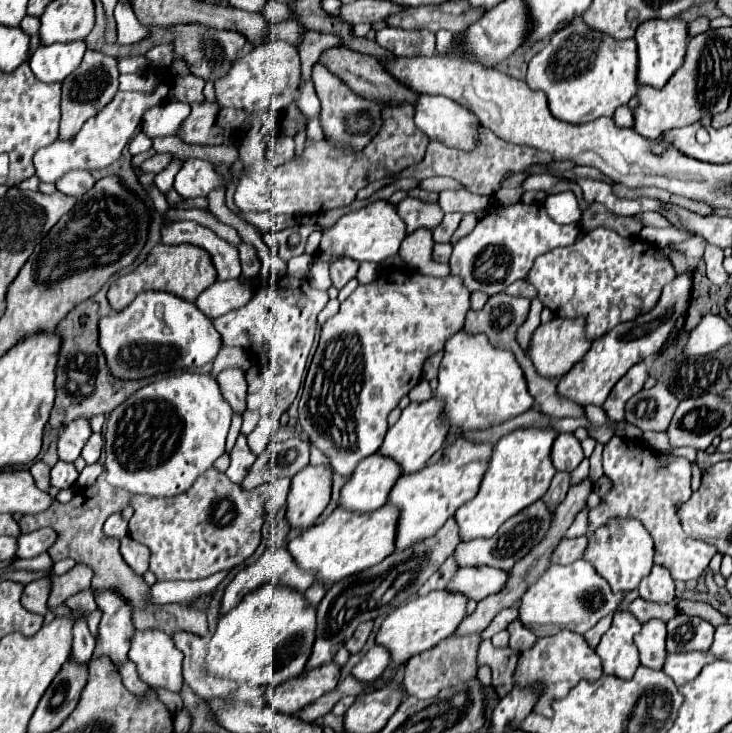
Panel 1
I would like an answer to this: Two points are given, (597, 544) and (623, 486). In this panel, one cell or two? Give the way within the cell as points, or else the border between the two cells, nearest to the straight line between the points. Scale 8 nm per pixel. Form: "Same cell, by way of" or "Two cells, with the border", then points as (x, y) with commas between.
Two cells, with the border (588, 533), (594, 532), (598, 526), (603, 526), (610, 518), (633, 516), (644, 523), (646, 530), (654, 539), (655, 550)

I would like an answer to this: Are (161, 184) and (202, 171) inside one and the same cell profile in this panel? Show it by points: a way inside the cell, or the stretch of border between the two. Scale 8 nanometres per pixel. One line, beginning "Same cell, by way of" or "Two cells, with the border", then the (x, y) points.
Two cells, with the border (174, 187), (174, 180), (176, 174), (178, 174), (178, 172), (182, 169), (183, 161)

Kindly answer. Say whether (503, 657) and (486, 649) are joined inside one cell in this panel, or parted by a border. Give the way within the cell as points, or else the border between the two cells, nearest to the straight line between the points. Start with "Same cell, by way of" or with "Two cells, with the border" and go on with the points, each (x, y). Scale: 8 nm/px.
Same cell, by way of (498, 659)

